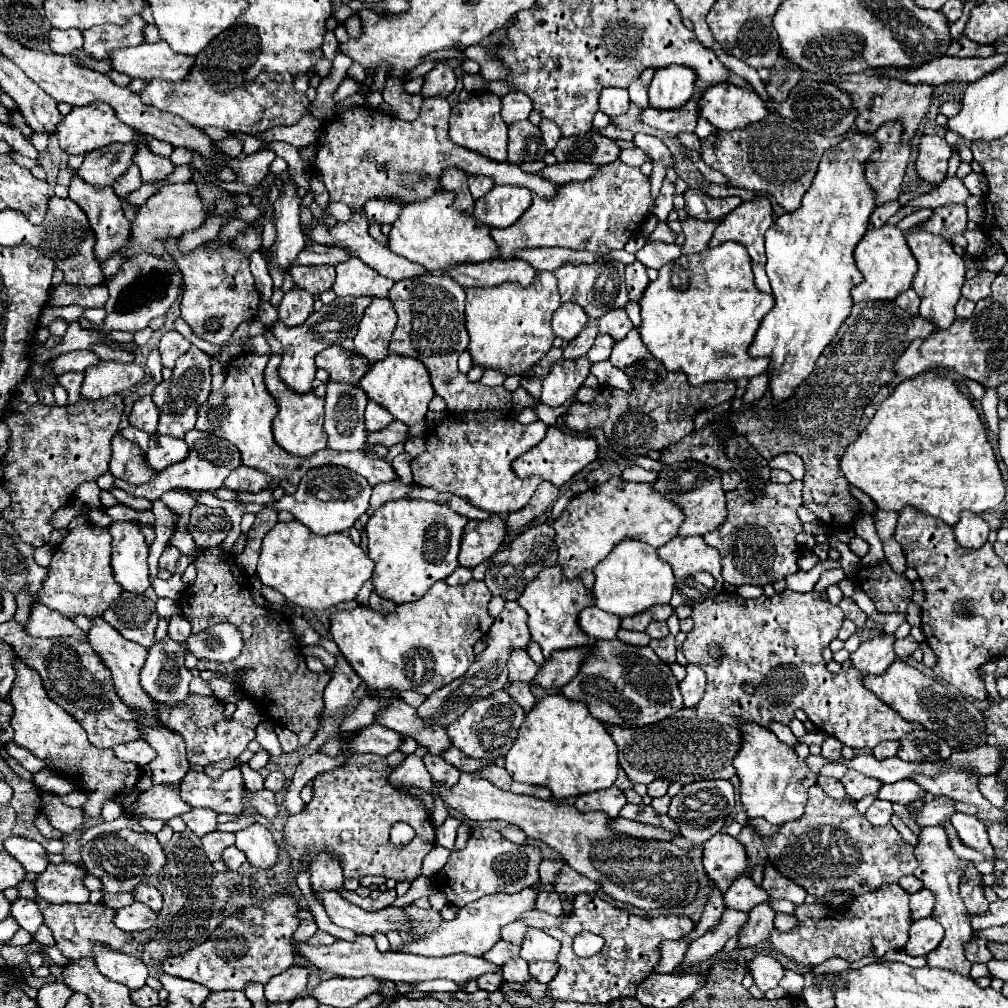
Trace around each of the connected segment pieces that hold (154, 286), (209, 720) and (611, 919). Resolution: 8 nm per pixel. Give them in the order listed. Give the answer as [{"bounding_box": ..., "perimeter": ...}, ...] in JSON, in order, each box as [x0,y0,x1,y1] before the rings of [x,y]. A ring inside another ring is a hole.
[{"bounding_box":[79,252,183,332],"perimeter":[[[147,252],[131,254],[119,268],[117,276],[111,276],[107,280],[107,290],[109,290],[109,300],[105,302],[107,318],[103,326],[93,326],[87,320],[79,320],[83,328],[91,330],[101,330],[101,332],[113,332],[113,330],[127,330],[127,332],[137,332],[149,326],[149,322],[161,314],[165,314],[171,304],[179,298],[179,286],[183,284],[181,272],[175,264],[167,264],[165,260],[159,260]]]},{"bounding_box":[155,694,261,766],"perimeter":[[[191,694],[191,698],[185,704],[179,704],[177,708],[169,710],[159,704],[155,704],[155,708],[159,710],[161,722],[185,738],[189,762],[199,766],[207,766],[211,762],[225,760],[225,758],[237,758],[247,748],[247,744],[255,738],[255,726],[261,722],[259,708],[247,698],[241,698],[237,702],[237,710],[231,720],[223,718],[223,702],[217,700],[215,696]]]},{"bounding_box":[547,894,695,1004],"perimeter":[[[589,894],[575,896],[575,908],[569,914],[569,918],[561,926],[547,930],[549,936],[557,938],[563,944],[559,954],[559,972],[549,982],[547,996],[555,1000],[583,1002],[583,1004],[611,1002],[615,998],[633,996],[637,984],[641,984],[639,980],[645,980],[653,972],[653,966],[659,962],[659,944],[663,940],[679,940],[687,936],[693,928],[695,928],[693,920],[685,914],[643,918],[627,910],[619,910],[617,906],[613,906],[607,900],[601,900],[599,896],[589,896]],[[583,930],[599,934],[605,940],[605,946],[593,958],[577,958],[571,950],[575,932]]]}]

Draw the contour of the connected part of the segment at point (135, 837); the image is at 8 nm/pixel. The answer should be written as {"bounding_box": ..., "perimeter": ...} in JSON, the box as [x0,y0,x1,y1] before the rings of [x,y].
{"bounding_box":[81,828,167,892],"perimeter":[[[131,828],[95,836],[81,848],[81,858],[85,870],[103,882],[103,892],[131,892],[143,878],[159,874],[167,864],[165,852],[155,834],[135,832]]]}

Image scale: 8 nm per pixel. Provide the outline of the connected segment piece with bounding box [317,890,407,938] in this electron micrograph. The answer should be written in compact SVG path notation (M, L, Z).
M321 890L317 892L317 898L325 906L325 912L329 914L331 922L349 928L355 934L365 934L365 936L375 936L377 932L387 934L391 930L403 930L407 924L407 912L397 906L387 906L379 912L365 912L359 906L347 902L339 892L329 892Z

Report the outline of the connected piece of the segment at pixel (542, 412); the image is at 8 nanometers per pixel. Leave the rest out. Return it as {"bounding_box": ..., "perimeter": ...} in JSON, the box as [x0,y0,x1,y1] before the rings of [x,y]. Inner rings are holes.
{"bounding_box":[531,396,576,426],"perimeter":[[[576,396],[570,398],[565,404],[557,408],[551,408],[545,404],[533,405],[531,408],[536,412],[539,420],[551,426],[556,423],[557,418],[573,403],[574,398],[576,398]]]}

